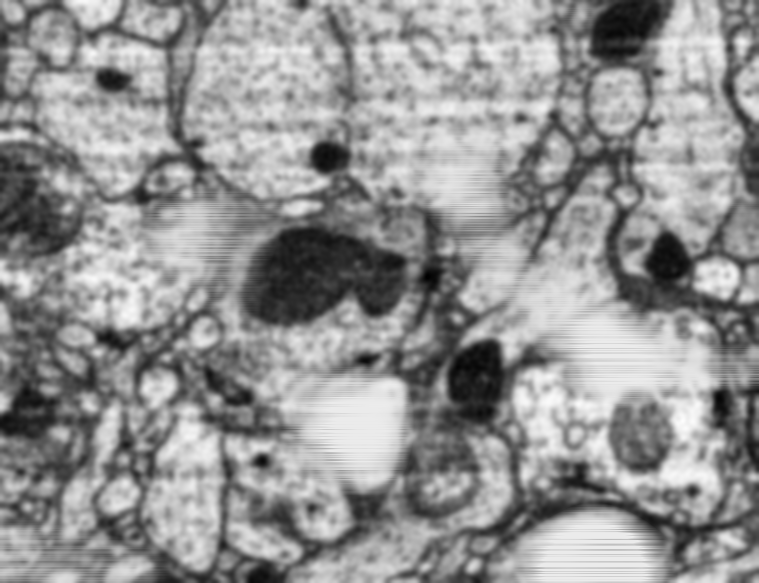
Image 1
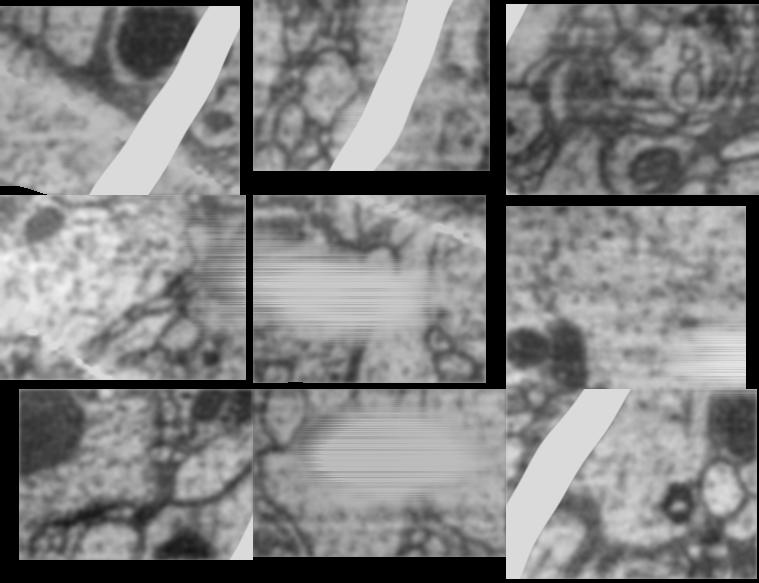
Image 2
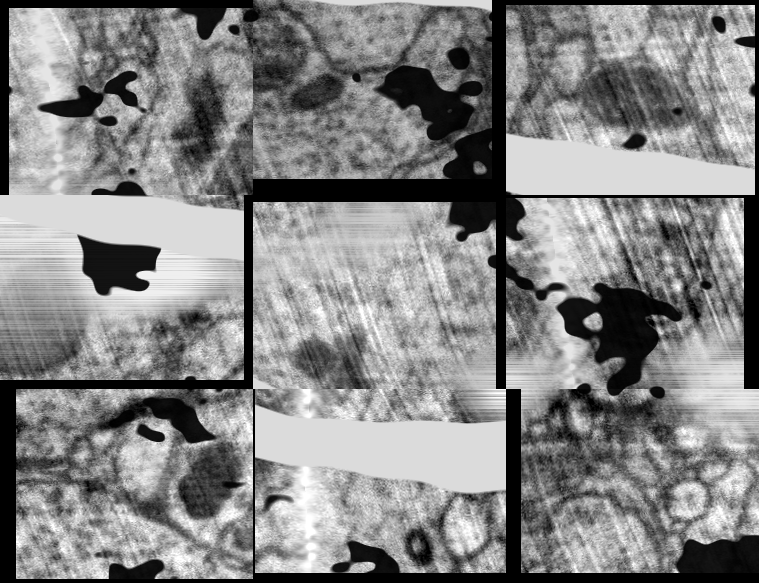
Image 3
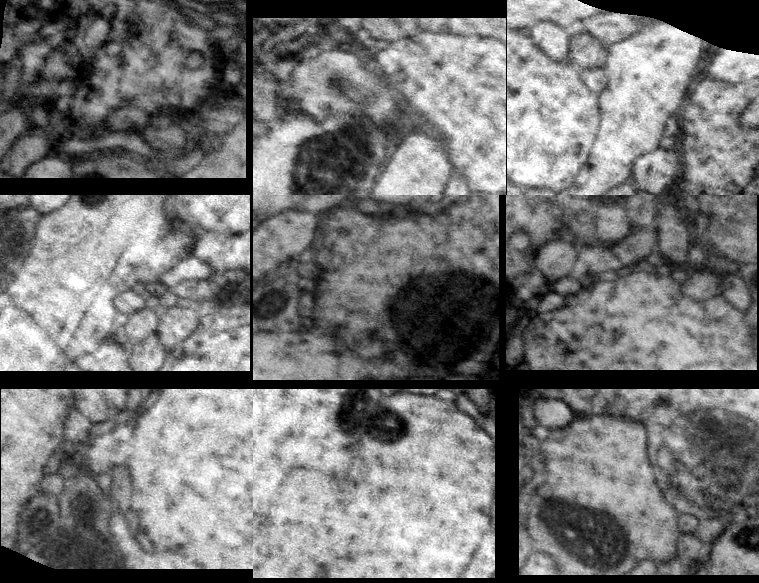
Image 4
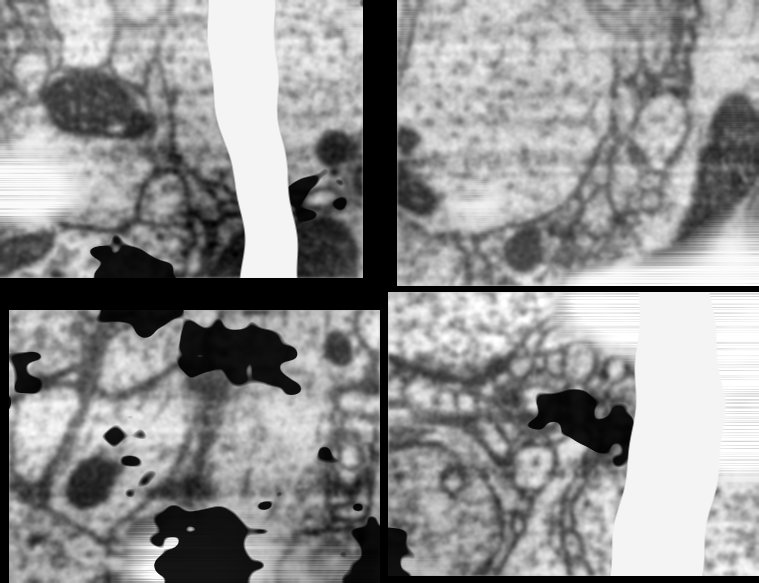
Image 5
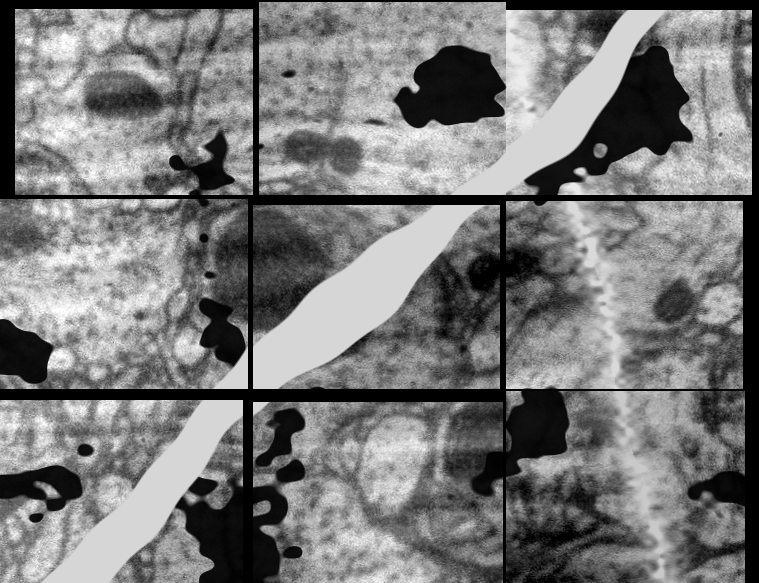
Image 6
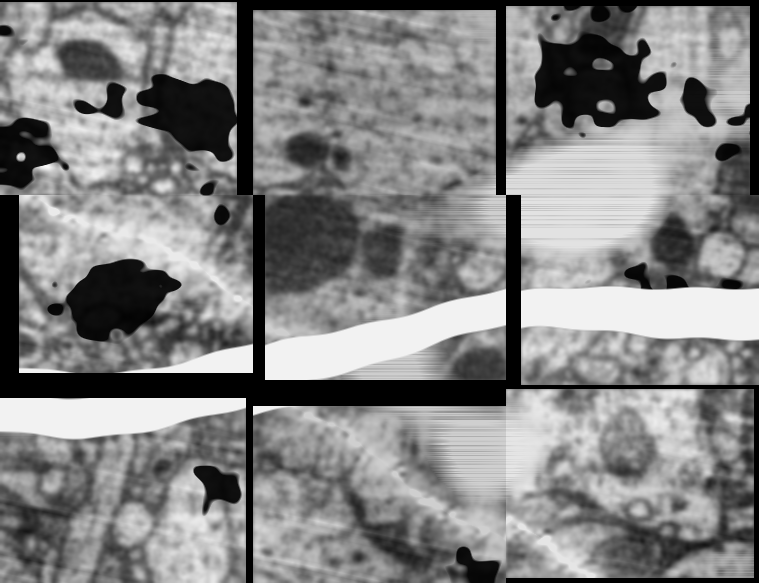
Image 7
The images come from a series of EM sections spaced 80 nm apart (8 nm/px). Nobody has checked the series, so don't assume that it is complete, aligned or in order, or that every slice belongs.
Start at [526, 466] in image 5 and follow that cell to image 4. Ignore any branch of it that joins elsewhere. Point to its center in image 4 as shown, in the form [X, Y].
[653, 171]

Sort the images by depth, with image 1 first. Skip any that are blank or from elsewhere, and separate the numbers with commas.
1, 7, 6, 4, 2, 3, 5

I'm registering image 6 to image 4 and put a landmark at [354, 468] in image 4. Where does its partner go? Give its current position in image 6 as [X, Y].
[331, 104]

